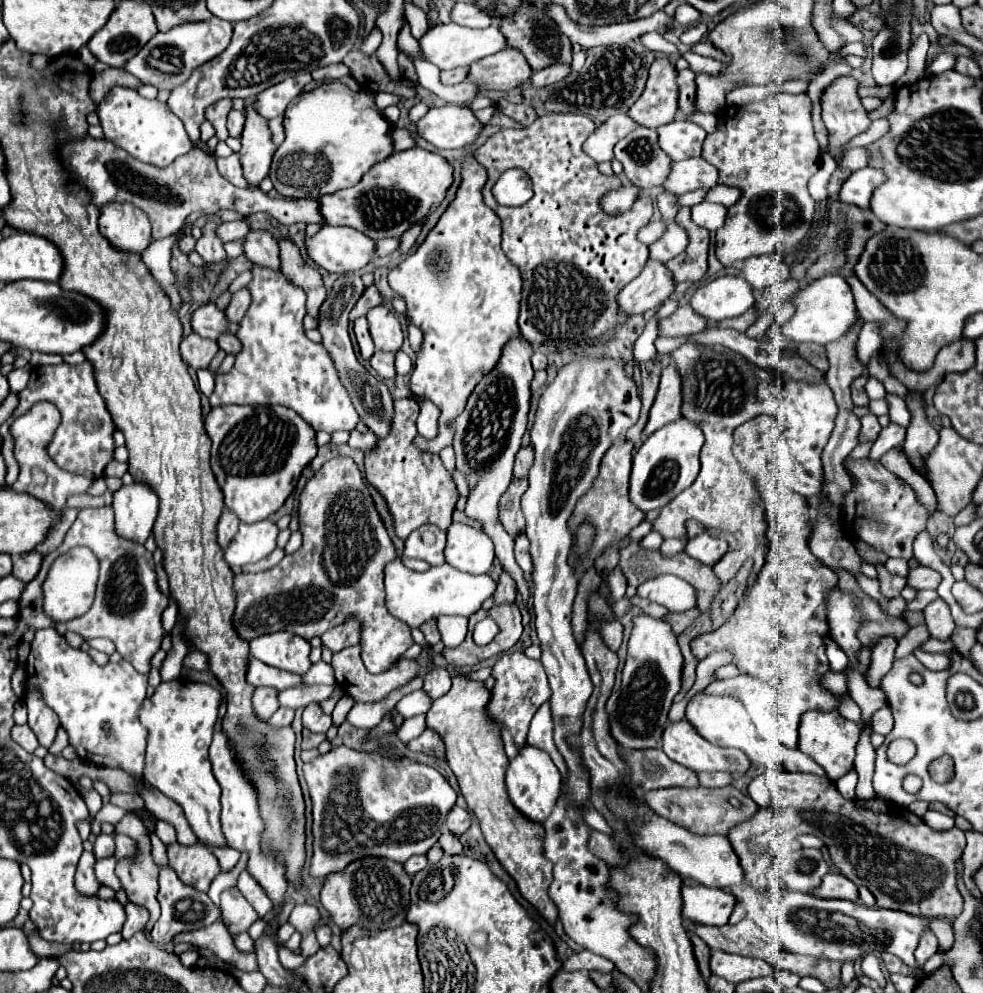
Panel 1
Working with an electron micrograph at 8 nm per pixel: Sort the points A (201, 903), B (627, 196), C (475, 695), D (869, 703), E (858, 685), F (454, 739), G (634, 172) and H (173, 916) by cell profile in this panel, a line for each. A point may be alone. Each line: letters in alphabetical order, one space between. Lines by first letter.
A H
B
C F
D E
G

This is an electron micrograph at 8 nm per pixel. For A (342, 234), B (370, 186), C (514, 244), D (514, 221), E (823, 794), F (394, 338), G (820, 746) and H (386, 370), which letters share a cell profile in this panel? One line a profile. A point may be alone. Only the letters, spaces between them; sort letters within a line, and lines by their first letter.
A
B
C D
E
F
G
H

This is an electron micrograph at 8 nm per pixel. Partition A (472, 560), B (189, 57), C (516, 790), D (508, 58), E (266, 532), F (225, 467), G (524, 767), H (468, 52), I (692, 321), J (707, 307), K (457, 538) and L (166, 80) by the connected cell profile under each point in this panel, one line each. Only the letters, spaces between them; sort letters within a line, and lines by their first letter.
A K
B L
C G
D
E
F
H
I
J

